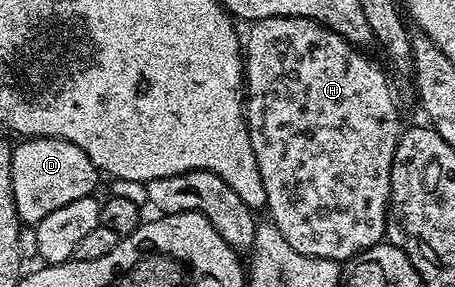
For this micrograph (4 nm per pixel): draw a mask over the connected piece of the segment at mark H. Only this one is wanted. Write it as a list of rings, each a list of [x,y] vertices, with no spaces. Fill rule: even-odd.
[[[266,18],[250,23],[248,30],[251,31],[245,34],[245,117],[249,140],[253,144],[253,156],[257,156],[257,168],[261,172],[261,184],[265,184],[266,213],[271,213],[268,214],[270,221],[275,223],[281,236],[289,240],[289,248],[305,256],[346,263],[348,258],[365,252],[365,248],[373,248],[384,241],[387,233],[393,152],[397,148],[401,133],[399,110],[395,107],[395,98],[391,95],[390,84],[387,83],[388,71],[382,65],[379,67],[373,59],[366,58],[363,55],[366,53],[360,47],[352,46],[344,38],[337,36],[337,32],[308,18]]]

